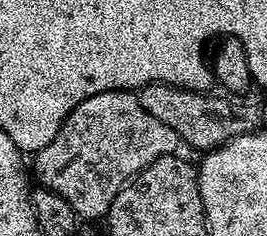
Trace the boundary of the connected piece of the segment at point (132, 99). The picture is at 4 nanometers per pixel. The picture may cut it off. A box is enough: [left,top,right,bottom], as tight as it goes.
[33,91,181,220]

